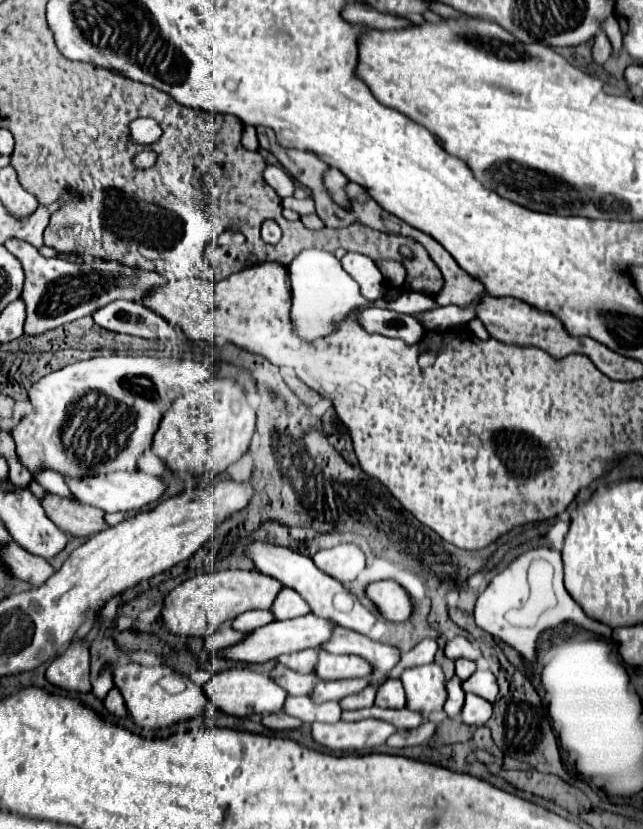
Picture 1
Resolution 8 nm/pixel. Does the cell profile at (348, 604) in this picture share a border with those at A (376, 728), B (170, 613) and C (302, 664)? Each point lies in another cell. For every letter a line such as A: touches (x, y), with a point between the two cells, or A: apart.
A: apart
B: touches (270, 576)
C: apart

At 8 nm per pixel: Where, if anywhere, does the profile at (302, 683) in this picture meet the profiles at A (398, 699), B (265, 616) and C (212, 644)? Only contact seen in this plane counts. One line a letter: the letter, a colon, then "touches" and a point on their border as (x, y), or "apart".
A: apart
B: apart
C: apart

